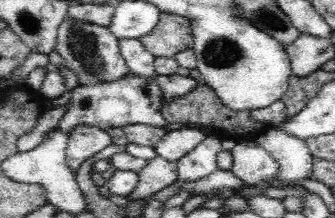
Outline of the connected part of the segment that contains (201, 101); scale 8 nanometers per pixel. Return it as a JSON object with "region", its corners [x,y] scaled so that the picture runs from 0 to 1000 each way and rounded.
{"region":[[[615,385],[591,390],[573,422],[561,422],[537,450],[519,450],[513,468],[484,472],[481,523],[501,564],[591,564],[639,583],[681,638],[734,638],[764,628],[800,578],[770,564],[752,532],[752,505],[701,509],[681,495],[645,431],[645,417]]]}

